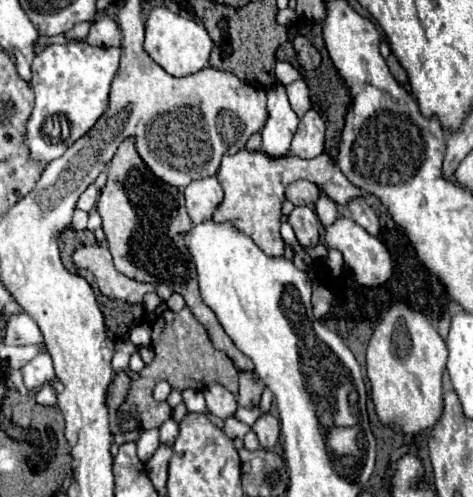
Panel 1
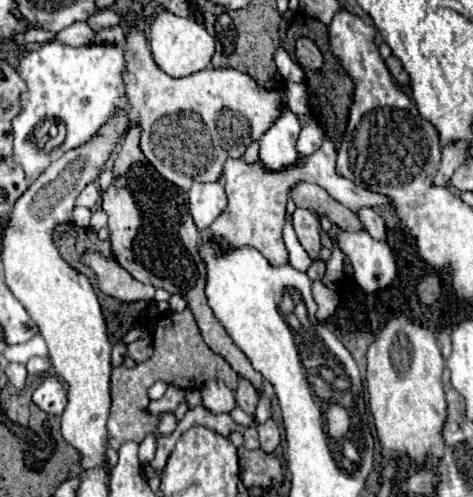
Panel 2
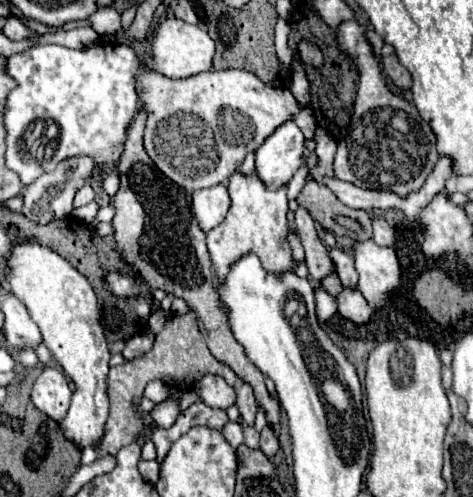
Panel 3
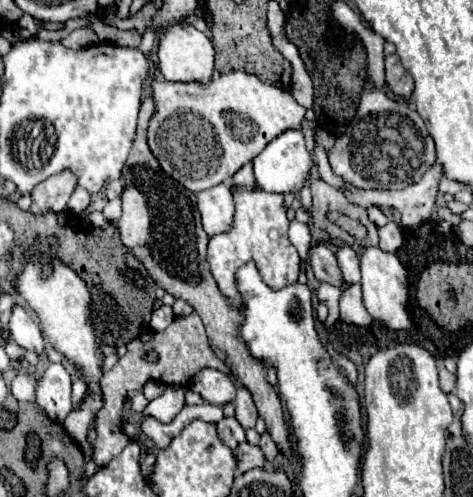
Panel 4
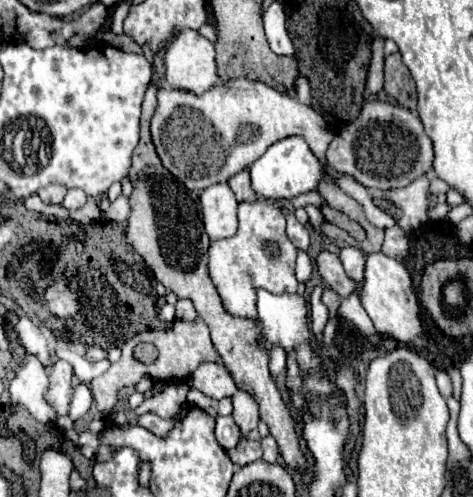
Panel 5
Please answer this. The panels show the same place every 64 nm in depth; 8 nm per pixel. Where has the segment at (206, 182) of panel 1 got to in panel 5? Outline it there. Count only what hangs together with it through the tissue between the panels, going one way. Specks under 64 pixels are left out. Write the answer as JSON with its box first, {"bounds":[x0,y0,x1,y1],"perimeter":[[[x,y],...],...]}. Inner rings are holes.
{"bounds":[200,182,238,240],"perimeter":[[[226,182],[206,188],[200,194],[200,206],[202,206],[204,230],[210,240],[230,238],[236,234],[238,202]]]}

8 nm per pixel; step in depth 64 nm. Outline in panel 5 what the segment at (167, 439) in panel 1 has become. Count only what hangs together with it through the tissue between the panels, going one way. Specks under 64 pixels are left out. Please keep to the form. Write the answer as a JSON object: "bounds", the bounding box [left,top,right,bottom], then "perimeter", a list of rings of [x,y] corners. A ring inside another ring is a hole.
{"bounds":[134,382,188,420],"perimeter":[[[172,382],[166,386],[166,390],[158,396],[152,396],[148,400],[144,400],[142,406],[138,406],[134,412],[146,414],[146,412],[156,412],[160,418],[170,420],[172,416],[176,416],[184,404],[186,404],[186,394],[188,394],[188,384],[186,382]]]}

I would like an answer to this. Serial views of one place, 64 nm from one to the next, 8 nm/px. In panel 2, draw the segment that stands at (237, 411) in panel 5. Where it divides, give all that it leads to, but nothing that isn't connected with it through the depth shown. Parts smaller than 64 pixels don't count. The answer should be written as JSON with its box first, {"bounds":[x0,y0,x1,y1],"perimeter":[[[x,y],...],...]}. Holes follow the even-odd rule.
{"bounds":[236,378,258,414],"perimeter":[[[240,378],[238,380],[238,390],[236,390],[236,402],[246,414],[254,414],[256,404],[258,404],[258,390],[252,386],[250,380]]]}

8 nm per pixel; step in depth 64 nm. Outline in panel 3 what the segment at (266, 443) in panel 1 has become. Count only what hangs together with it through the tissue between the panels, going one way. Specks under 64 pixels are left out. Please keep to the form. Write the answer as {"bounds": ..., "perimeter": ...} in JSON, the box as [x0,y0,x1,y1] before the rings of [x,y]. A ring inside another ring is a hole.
{"bounds":[260,424,278,458],"perimeter":[[[268,424],[268,426],[264,426],[264,430],[260,432],[260,450],[268,456],[268,458],[272,458],[276,452],[278,452],[278,436],[274,434],[274,430],[272,430],[272,426]]]}

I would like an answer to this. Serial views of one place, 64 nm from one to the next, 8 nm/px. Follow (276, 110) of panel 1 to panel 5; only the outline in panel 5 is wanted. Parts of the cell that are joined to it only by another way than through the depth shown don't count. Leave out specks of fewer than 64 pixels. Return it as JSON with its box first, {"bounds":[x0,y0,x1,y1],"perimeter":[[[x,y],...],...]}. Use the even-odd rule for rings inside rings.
{"bounds":[252,136,326,198],"perimeter":[[[286,136],[284,140],[274,142],[252,166],[252,188],[260,198],[294,198],[302,192],[310,192],[318,186],[320,180],[326,180],[326,174],[318,162],[318,158],[308,148],[302,136]]]}

